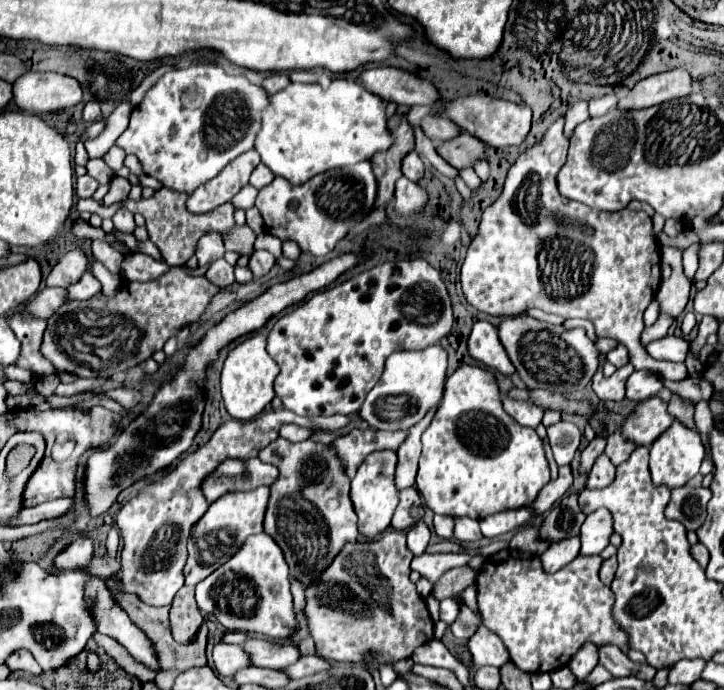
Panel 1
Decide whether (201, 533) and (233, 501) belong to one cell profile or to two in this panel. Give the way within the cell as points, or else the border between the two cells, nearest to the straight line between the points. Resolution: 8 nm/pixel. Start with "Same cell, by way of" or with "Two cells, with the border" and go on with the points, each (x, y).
Same cell, by way of (214, 517)

